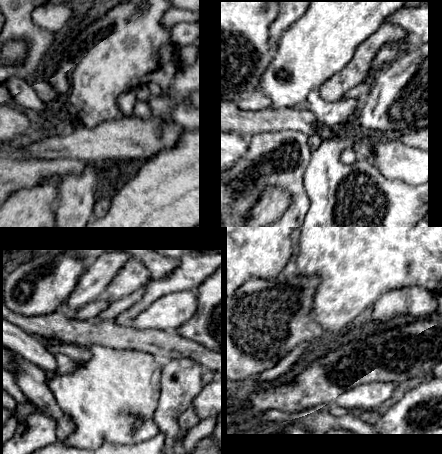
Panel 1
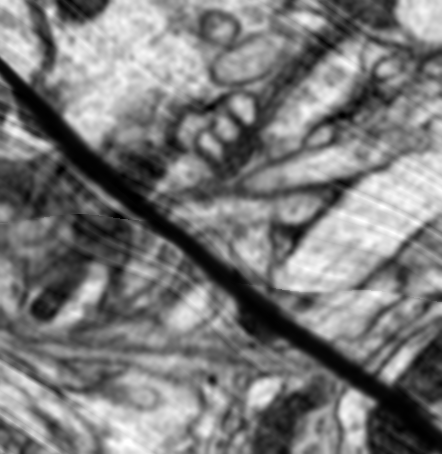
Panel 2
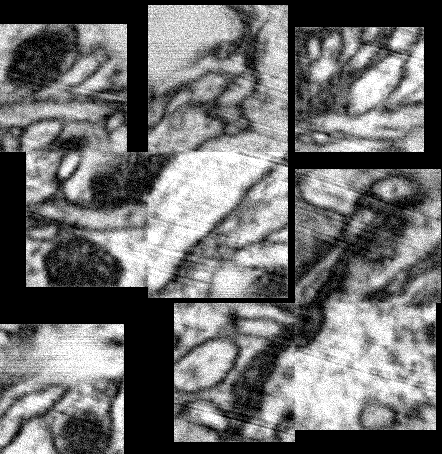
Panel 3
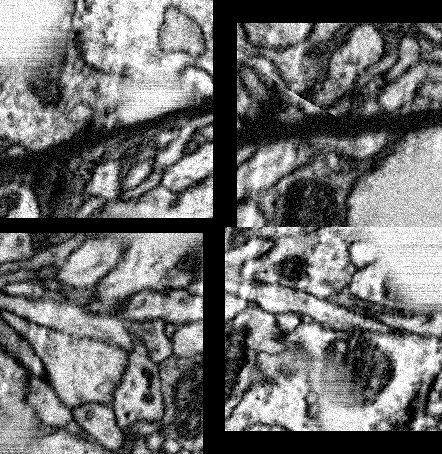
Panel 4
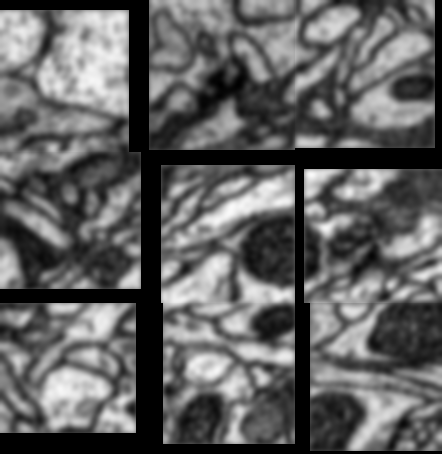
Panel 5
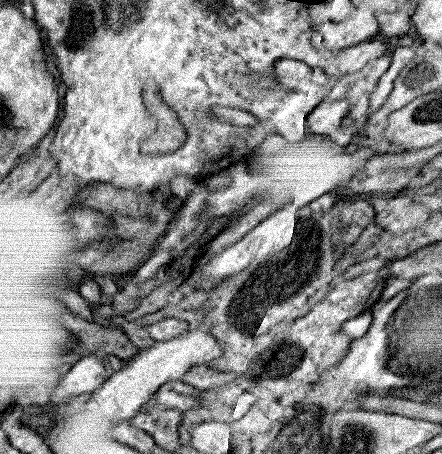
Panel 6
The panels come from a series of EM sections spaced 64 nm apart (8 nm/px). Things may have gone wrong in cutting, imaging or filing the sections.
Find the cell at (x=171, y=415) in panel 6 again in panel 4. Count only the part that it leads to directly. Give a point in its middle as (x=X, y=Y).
(x=156, y=340)

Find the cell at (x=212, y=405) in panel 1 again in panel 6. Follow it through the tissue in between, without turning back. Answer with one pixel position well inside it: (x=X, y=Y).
(x=211, y=438)

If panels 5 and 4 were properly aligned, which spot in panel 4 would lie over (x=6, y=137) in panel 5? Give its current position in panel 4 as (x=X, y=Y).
(x=54, y=117)

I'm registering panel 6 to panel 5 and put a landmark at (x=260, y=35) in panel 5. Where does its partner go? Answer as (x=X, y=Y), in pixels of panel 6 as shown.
(x=266, y=110)

